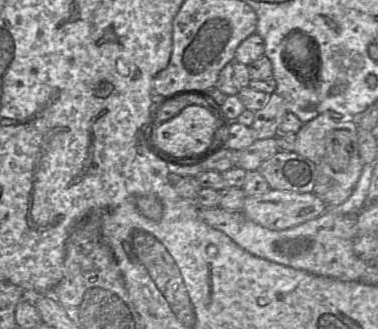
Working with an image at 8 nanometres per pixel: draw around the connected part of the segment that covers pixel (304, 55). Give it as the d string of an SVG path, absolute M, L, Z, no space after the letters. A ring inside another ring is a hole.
M299 31L294 32L288 39L286 45L286 58L285 66L289 72L291 72L298 80L312 80L314 77L318 81L318 42L312 39L308 34ZM303 71L310 71L312 74L310 76L304 76Z

